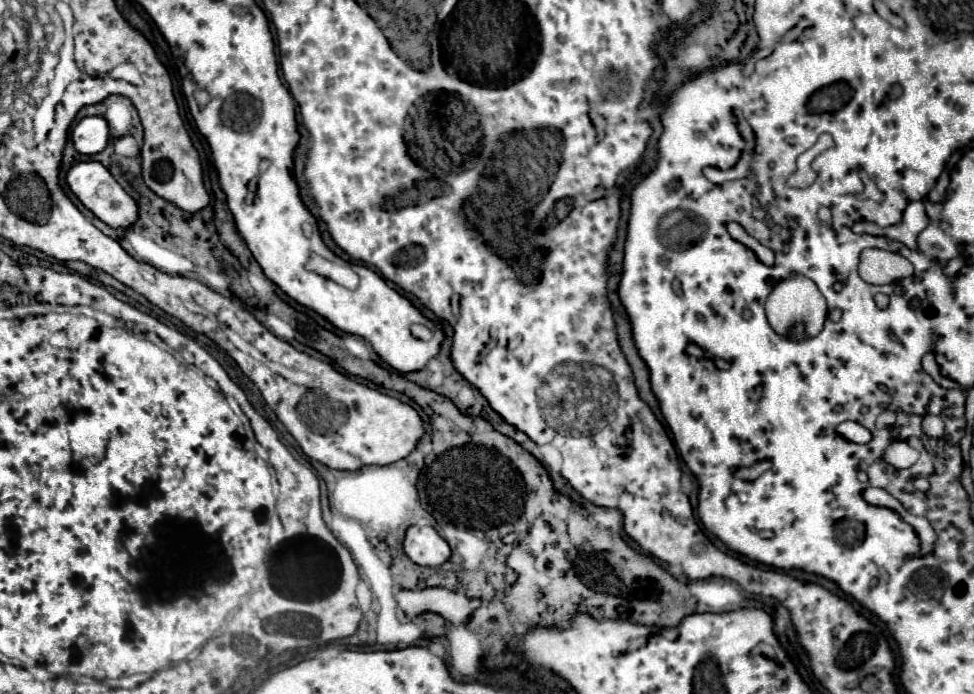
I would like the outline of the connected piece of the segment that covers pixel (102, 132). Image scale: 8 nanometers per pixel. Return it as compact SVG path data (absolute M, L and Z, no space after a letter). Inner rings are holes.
M86 116L82 118L72 130L74 148L80 154L98 154L108 144L108 124L100 116Z

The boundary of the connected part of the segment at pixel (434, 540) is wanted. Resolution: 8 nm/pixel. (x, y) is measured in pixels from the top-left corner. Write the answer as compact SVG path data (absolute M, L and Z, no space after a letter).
M410 526L404 538L406 556L418 566L442 566L450 558L450 546L432 526Z

